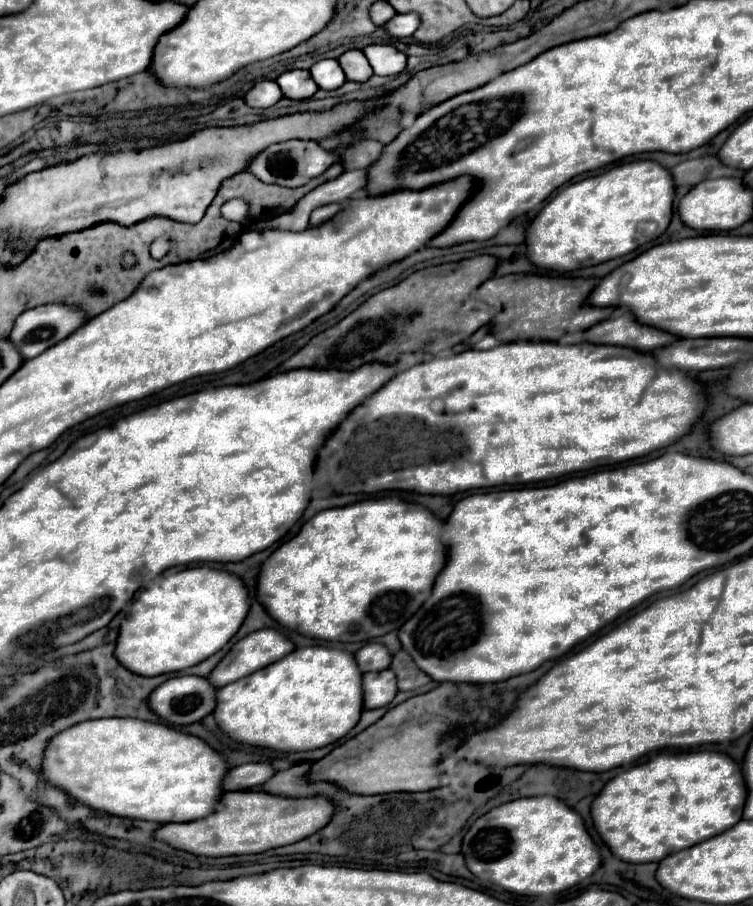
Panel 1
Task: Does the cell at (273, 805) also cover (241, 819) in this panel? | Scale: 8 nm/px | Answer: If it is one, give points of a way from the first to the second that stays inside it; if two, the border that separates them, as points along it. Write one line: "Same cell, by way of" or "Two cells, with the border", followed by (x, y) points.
Same cell, by way of (260, 818)

